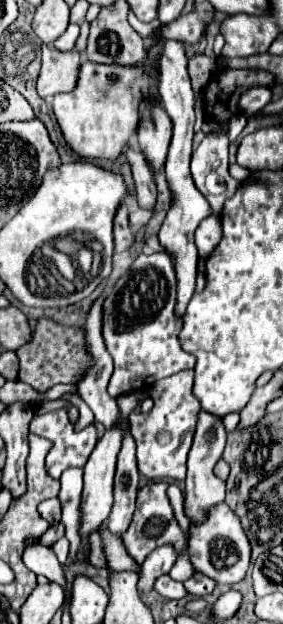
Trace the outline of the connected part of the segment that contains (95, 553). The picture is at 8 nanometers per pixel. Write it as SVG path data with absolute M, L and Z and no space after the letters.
M94 532L92 536L90 536L90 564L94 566L94 568L104 568L104 570L108 570L108 566L106 566L106 554L104 554L104 544L102 544L102 538L100 538L100 534L98 532Z

